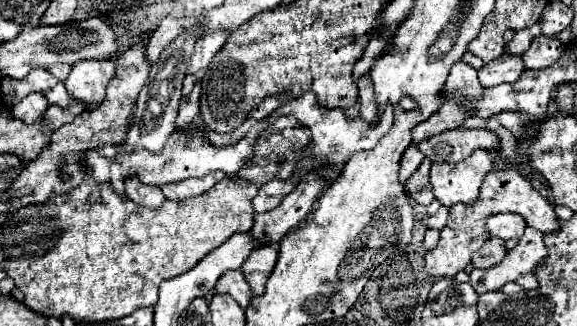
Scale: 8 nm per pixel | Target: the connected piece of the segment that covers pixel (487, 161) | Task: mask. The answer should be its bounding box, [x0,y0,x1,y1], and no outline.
[431,149,491,205]

